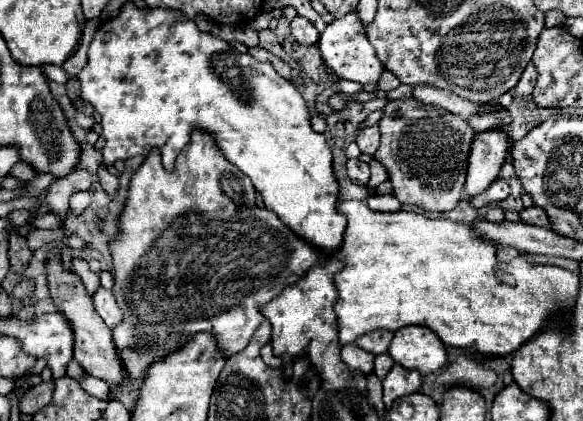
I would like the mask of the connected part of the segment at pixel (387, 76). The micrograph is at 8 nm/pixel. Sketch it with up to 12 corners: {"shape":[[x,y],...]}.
{"shape":[[383,70],[383,78],[379,80],[379,90],[397,88],[401,82],[389,70]]}

